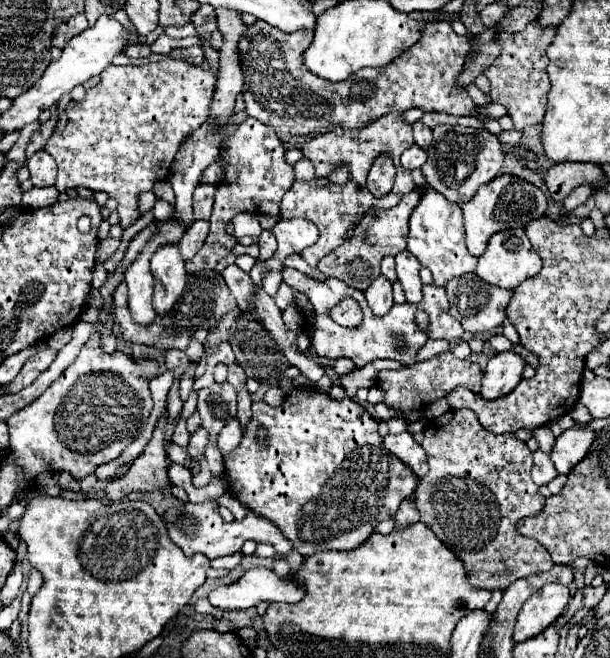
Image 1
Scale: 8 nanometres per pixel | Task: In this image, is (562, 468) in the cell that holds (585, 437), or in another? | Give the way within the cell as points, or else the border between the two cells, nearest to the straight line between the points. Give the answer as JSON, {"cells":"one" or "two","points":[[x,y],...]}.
{"cells":"one","points":[[563,464]]}

